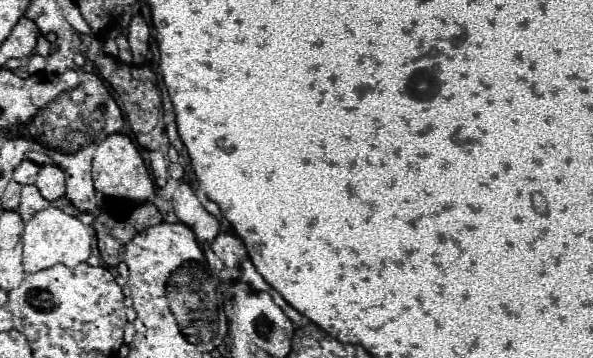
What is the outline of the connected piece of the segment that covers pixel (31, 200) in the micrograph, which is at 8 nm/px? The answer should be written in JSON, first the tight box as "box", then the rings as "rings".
{"box":[18,186,50,222],"rings":[[[24,186],[22,188],[22,200],[20,200],[20,208],[18,208],[18,214],[24,222],[28,222],[36,212],[48,208],[50,202],[44,200],[38,192],[36,186]]]}

